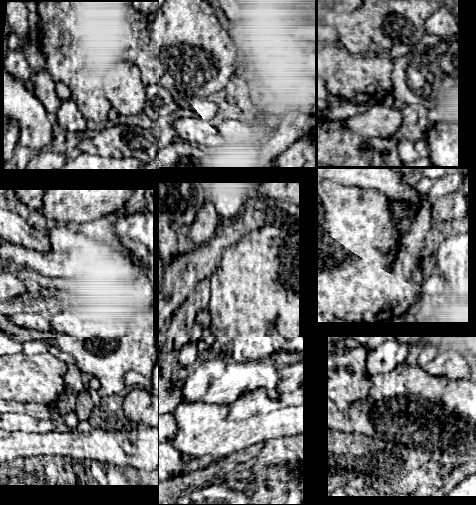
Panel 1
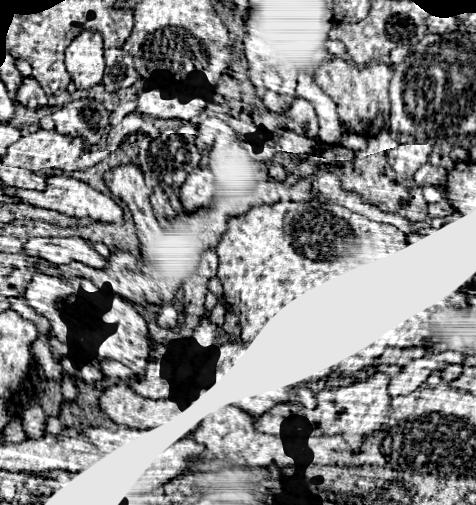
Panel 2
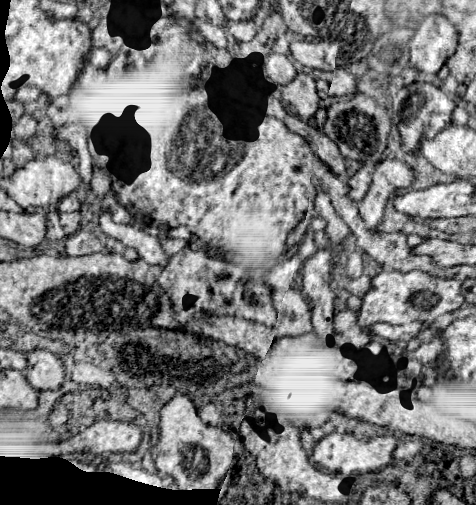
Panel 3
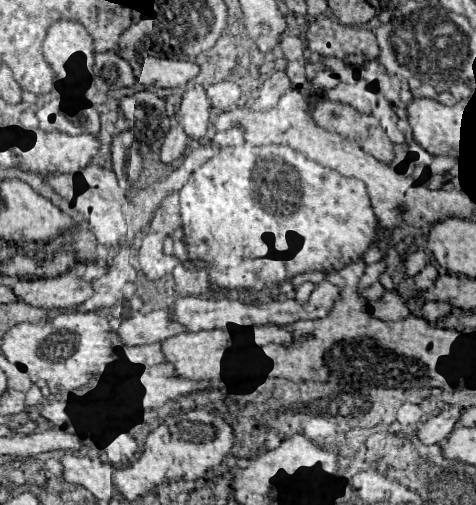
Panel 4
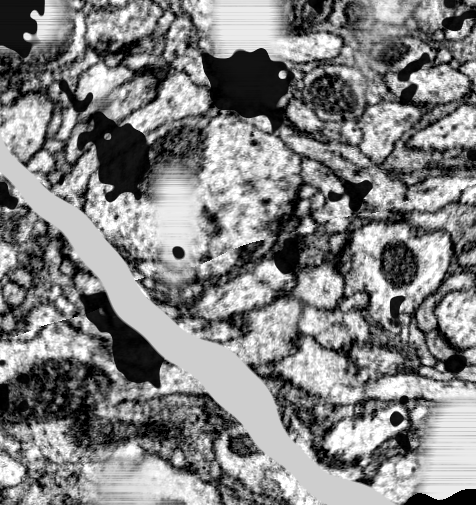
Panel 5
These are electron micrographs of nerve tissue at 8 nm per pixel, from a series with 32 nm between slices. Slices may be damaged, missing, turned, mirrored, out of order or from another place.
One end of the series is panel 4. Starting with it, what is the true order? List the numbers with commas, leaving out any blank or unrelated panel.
4, 5, 1, 2, 3

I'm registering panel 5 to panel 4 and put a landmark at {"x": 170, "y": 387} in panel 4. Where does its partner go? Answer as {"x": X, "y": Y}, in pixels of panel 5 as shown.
{"x": 288, "y": 366}

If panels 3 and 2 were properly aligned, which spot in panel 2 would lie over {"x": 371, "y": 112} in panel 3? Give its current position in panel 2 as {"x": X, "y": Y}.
{"x": 124, "y": 130}

